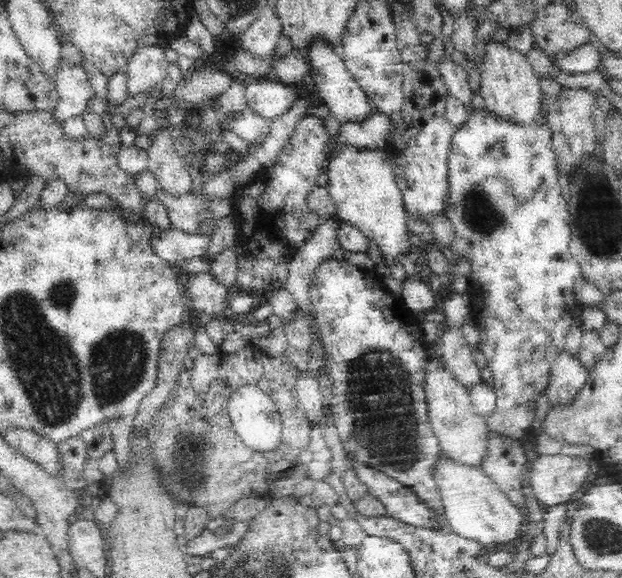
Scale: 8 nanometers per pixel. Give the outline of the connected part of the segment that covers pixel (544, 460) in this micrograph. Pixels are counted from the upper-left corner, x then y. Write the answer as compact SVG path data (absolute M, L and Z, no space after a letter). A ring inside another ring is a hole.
M541 455L532 463L527 484L532 487L536 500L548 508L560 503L572 504L572 494L588 481L589 462L576 455Z

